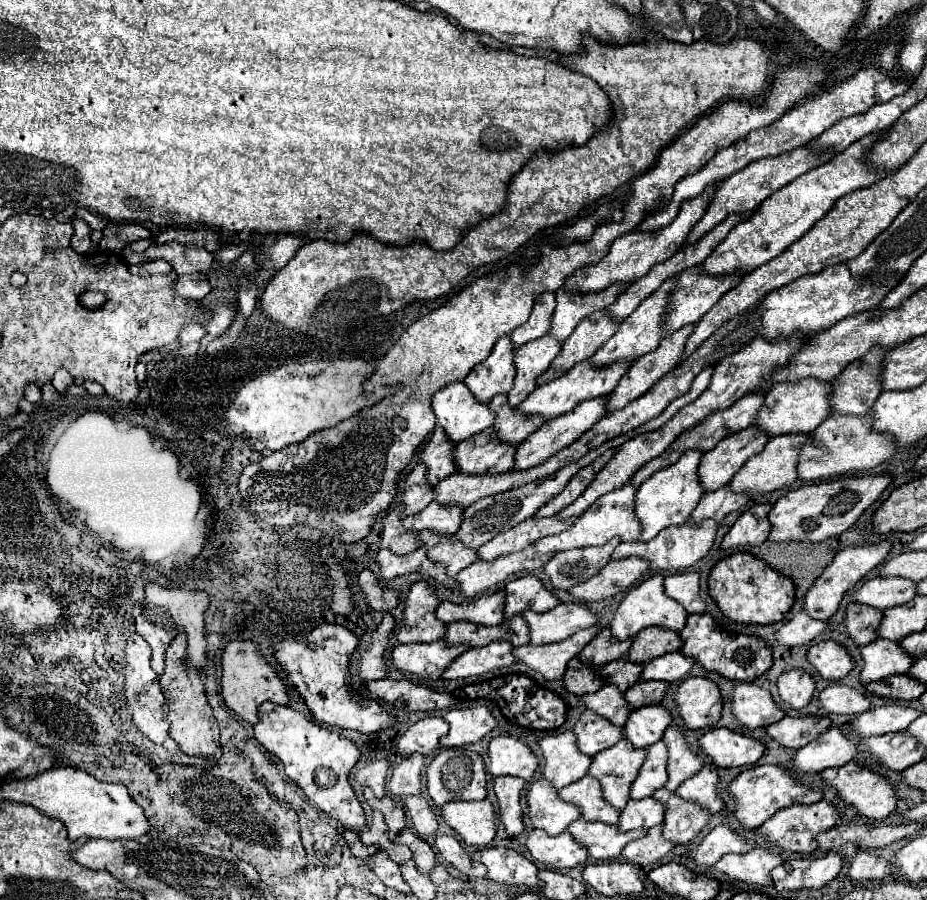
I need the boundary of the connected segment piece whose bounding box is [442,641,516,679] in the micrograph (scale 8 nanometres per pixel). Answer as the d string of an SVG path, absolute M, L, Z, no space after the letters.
M494 641L480 649L468 649L458 659L454 659L442 673L442 679L462 679L472 675L484 675L500 667L512 665L516 659L512 655L512 645L508 641Z

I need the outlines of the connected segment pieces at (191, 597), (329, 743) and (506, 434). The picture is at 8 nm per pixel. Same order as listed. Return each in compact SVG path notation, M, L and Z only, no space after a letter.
M158 583L146 585L146 597L136 603L132 609L134 621L136 621L136 633L142 635L148 645L152 647L152 669L156 675L162 675L164 669L164 651L170 645L170 641L178 635L180 629L188 633L188 657L190 665L202 669L206 665L206 645L204 645L204 611L208 607L208 595L204 591L192 591L192 589L168 589Z
M268 705L258 713L254 739L284 763L286 775L300 785L308 799L314 801L324 813L348 829L360 829L366 823L364 809L360 807L360 801L354 797L354 791L348 783L348 773L360 757L360 751L350 739L344 739L336 731L328 731L308 721L302 713L290 707L278 705Z
M496 395L488 409L494 411L496 421L492 425L494 433L500 437L502 443L518 445L522 439L526 439L534 429L538 429L544 421L540 417L522 417L516 413L516 409L510 409L506 405L506 395Z

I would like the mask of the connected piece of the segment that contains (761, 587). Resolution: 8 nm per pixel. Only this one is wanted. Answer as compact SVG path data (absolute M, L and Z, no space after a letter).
M736 553L718 561L708 577L708 593L724 617L742 625L778 623L794 603L792 581L788 577L780 577L778 571L748 553Z

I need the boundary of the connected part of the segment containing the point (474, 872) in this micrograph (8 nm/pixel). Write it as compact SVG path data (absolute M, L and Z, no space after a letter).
M440 835L440 837L436 837L434 847L436 847L438 857L442 861L450 863L452 867L456 867L458 871L462 871L464 875L486 877L486 867L482 863L474 863L470 859L470 855L462 849L460 841L454 835Z

